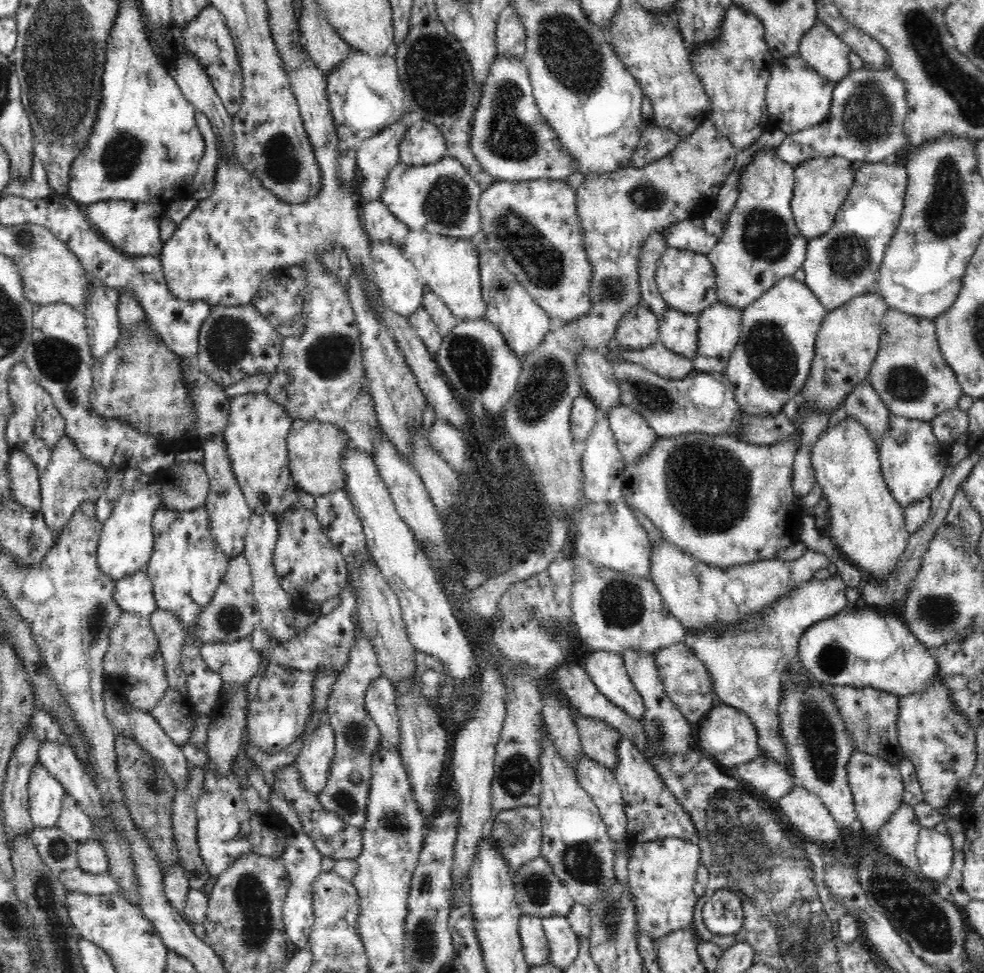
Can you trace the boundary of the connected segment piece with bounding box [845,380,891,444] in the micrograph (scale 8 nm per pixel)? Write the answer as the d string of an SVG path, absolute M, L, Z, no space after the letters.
M868 380L854 386L845 400L845 407L846 417L862 423L874 441L880 444L887 436L891 426L891 413Z

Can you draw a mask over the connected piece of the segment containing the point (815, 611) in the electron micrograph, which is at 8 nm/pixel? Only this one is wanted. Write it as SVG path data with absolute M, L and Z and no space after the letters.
M838 574L823 581L810 578L774 602L768 610L762 610L746 622L720 628L710 626L702 632L685 634L684 643L706 665L716 696L722 704L733 706L750 717L757 728L760 752L786 770L790 770L790 755L780 735L778 706L783 694L781 678L798 652L800 637L810 626L841 611L853 609L847 605L846 588Z

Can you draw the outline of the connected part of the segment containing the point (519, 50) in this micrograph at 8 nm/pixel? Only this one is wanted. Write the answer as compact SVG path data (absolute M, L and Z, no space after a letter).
M508 4L498 17L497 54L522 59L526 48L526 29L512 4Z

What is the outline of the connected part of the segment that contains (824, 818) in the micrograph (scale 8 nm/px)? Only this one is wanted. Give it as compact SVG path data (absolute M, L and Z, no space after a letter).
M795 786L777 803L788 822L810 841L830 842L840 835L839 822L836 822L818 796L804 787Z

